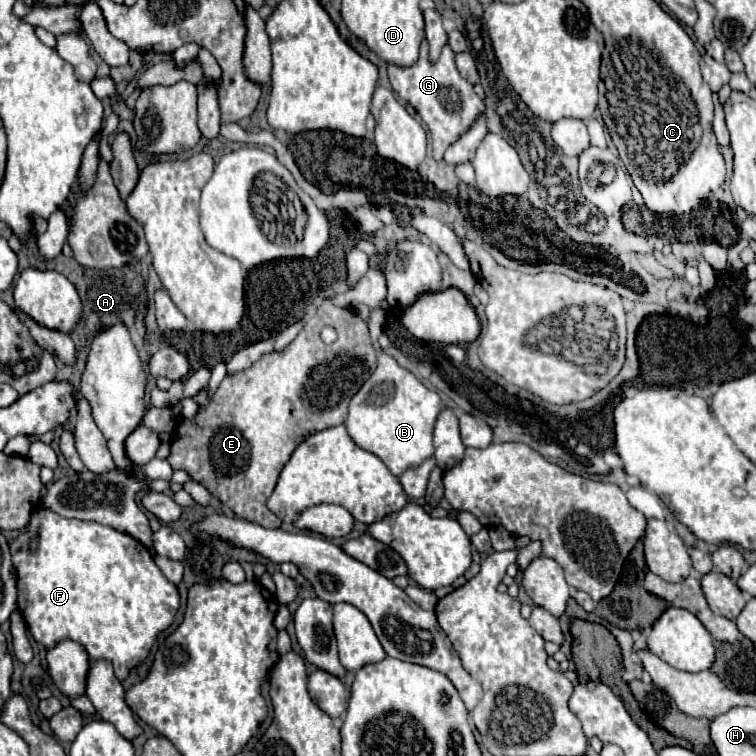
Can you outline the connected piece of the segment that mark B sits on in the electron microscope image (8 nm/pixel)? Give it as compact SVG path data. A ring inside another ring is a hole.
M381 347L377 353L379 365L353 395L345 427L361 449L377 455L393 475L401 475L405 469L421 465L433 455L433 427L443 405L437 391L427 389L411 371L403 369L393 357L385 355Z

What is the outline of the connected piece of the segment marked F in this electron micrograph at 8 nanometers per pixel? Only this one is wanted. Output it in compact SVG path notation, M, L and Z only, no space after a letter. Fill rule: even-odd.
M37 509L31 513L29 525L21 535L11 541L11 557L17 569L19 613L35 641L45 647L53 647L61 639L79 641L93 661L109 659L117 679L121 681L135 665L145 661L157 635L173 623L179 609L179 591L171 581L167 581L167 577L163 577L151 553L143 553L143 545L131 535L107 525L65 519L49 509Z

